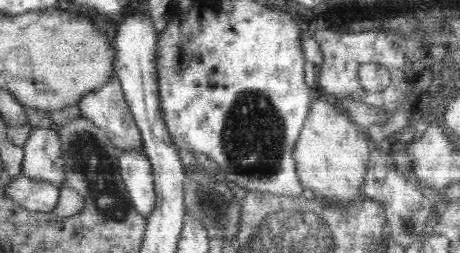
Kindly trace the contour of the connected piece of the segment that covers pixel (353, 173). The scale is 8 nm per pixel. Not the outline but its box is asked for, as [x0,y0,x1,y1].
[293,93,373,205]

